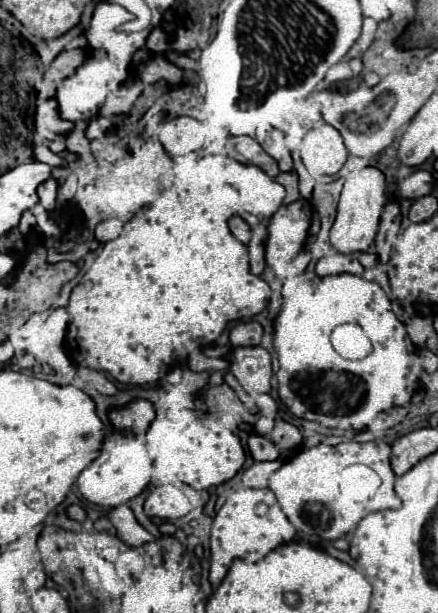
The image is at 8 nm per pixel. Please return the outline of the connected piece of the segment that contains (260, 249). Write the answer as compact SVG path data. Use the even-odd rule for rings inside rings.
M259 224L253 228L253 238L249 242L249 258L251 258L251 272L255 276L261 276L261 272L265 270L265 240L267 240L267 232L265 226Z

